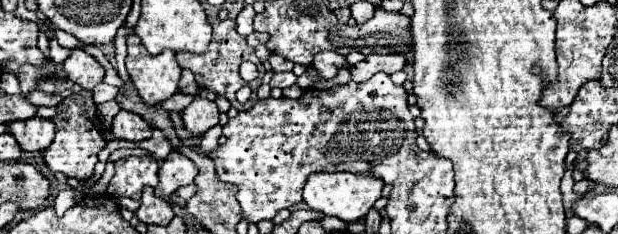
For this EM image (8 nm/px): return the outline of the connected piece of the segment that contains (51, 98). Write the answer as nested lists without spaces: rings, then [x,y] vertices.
[[[67,89],[61,93],[46,93],[43,91],[33,91],[30,95],[26,96],[26,99],[30,101],[34,106],[46,106],[53,107],[61,103],[63,99],[72,94],[71,89]]]

